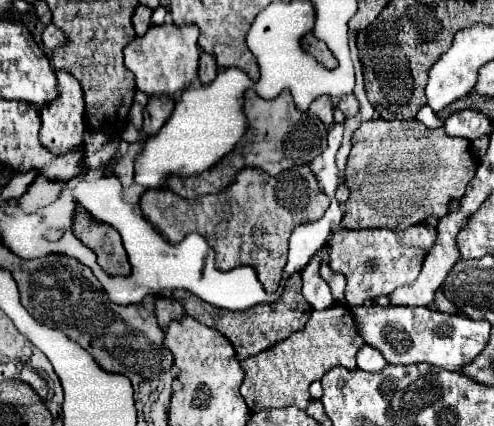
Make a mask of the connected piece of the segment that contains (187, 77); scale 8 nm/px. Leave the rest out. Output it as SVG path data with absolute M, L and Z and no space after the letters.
M171 22L151 26L143 36L135 36L129 46L125 46L125 66L135 74L137 90L147 96L167 94L177 98L197 76L197 62L199 62L199 28L195 24L175 26Z

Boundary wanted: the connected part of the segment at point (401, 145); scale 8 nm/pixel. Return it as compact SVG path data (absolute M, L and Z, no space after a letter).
M377 118L365 122L353 134L353 150L345 170L345 184L351 188L351 196L343 204L343 224L349 230L405 230L429 216L441 218L449 212L449 204L465 194L477 164L471 142L451 138L443 128L429 130L419 120L385 122Z

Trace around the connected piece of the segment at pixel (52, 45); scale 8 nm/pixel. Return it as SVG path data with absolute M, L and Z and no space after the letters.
M49 24L49 26L45 28L45 32L43 32L43 44L45 44L45 48L55 50L55 48L65 46L67 42L69 42L69 40L67 40L65 32L63 32L61 28L57 28L55 24Z

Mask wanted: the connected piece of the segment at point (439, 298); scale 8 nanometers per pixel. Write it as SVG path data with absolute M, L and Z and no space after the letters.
M441 288L435 292L435 308L437 308L439 312L447 312L447 314L455 314L455 312L457 312L457 308L445 298L445 294L443 294Z

